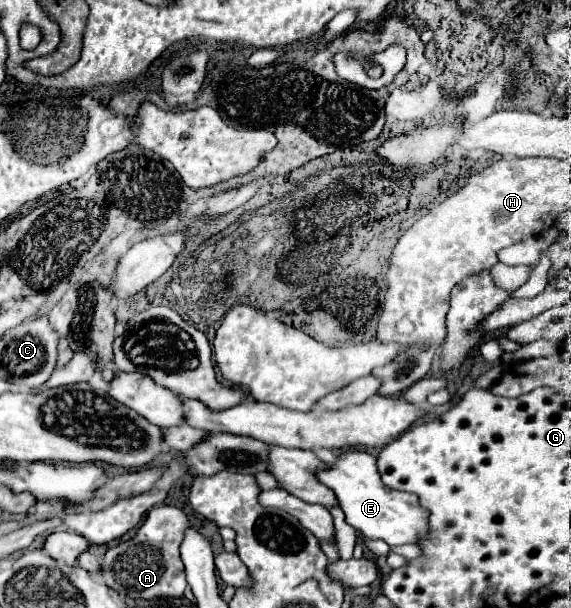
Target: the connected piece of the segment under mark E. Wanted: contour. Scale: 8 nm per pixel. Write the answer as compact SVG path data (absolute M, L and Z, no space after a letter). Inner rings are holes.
M344 451L332 469L320 471L318 477L336 493L346 521L366 539L382 539L388 545L404 545L418 543L428 533L428 511L420 507L418 495L386 487L380 479L374 455L368 455L366 451Z

